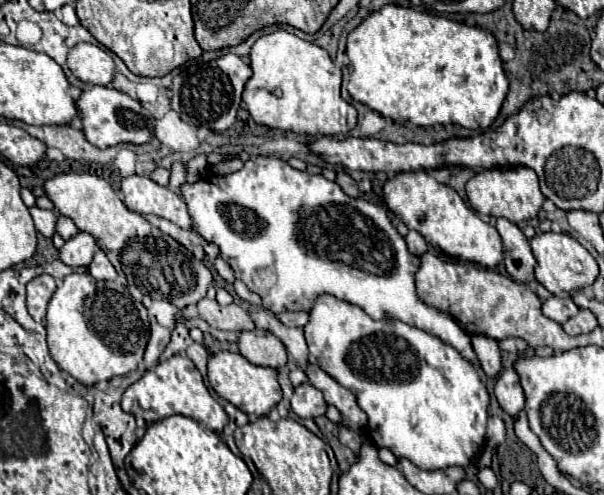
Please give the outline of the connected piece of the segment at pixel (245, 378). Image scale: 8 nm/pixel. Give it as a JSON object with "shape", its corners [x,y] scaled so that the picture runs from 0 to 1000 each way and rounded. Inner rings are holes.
{"shape":[[[363,709],[346,721],[343,733],[343,762],[346,778],[356,786],[356,794],[389,822],[396,822],[409,838],[442,838],[449,822],[455,822],[465,806],[465,782],[459,774],[459,758],[449,741],[425,741],[416,737],[399,713],[386,709]]]}

